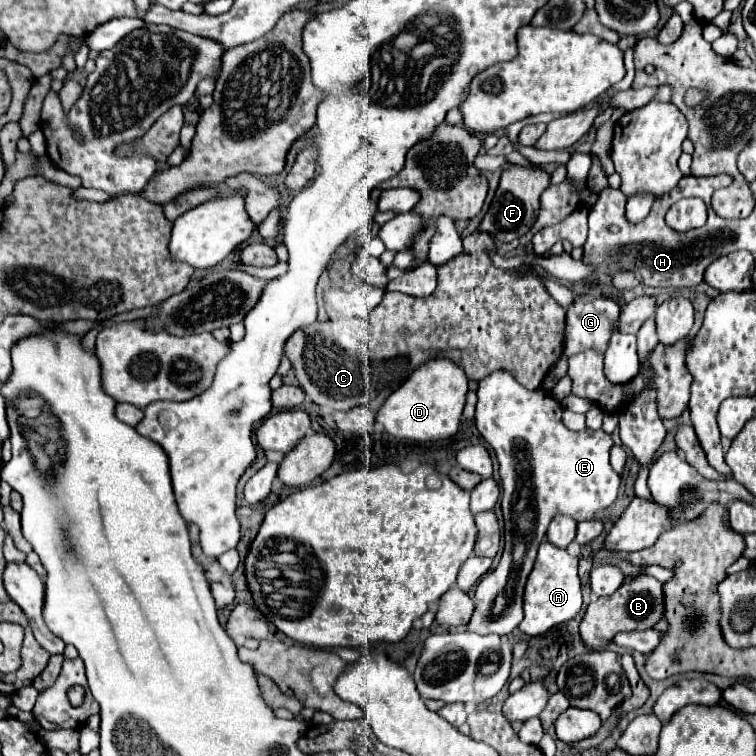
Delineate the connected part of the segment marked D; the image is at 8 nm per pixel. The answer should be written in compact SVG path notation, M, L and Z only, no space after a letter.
M437 358L425 362L411 374L411 378L407 378L399 390L387 398L387 402L377 412L377 422L381 422L383 428L399 440L429 442L451 438L457 434L461 424L467 384L467 374L453 360Z

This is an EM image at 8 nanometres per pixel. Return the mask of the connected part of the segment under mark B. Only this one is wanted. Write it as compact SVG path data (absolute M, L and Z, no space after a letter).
M639 576L633 582L625 582L621 584L621 588L611 596L611 598L597 598L587 606L587 612L581 620L579 632L581 638L585 640L587 646L597 648L603 646L607 642L611 642L611 638L617 632L623 630L647 630L653 624L657 624L663 616L663 590L661 590L661 582L651 578L651 576Z

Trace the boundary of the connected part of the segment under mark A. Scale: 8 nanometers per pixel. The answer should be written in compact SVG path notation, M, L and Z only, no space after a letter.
M543 542L539 546L535 566L525 586L525 596L523 596L525 618L521 620L519 630L527 636L539 636L551 630L553 626L575 618L579 610L581 610L581 584L577 576L577 558L571 556L567 550Z

